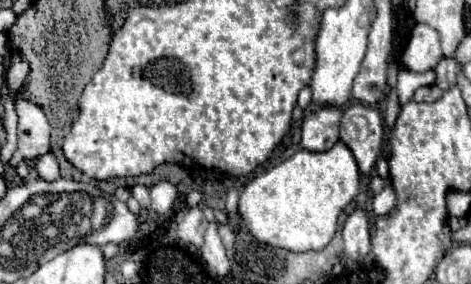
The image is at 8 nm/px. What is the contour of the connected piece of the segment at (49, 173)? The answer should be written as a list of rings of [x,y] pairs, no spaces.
[[[50,152],[44,154],[42,158],[38,158],[38,162],[36,162],[36,172],[38,172],[38,176],[40,176],[42,180],[46,180],[46,182],[54,182],[54,178],[60,178],[58,162],[56,162],[56,158],[54,158]]]

